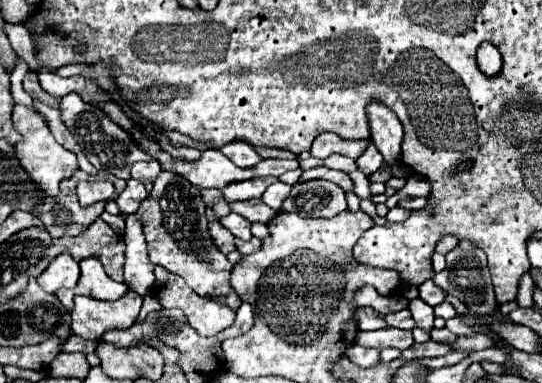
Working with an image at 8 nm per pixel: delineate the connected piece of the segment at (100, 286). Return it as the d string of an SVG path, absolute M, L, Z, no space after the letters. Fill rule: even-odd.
M86 258L80 262L80 280L76 288L72 290L60 290L56 292L58 300L68 308L68 312L73 310L74 296L90 296L96 300L118 300L126 294L128 286L114 282L98 262L98 258Z

